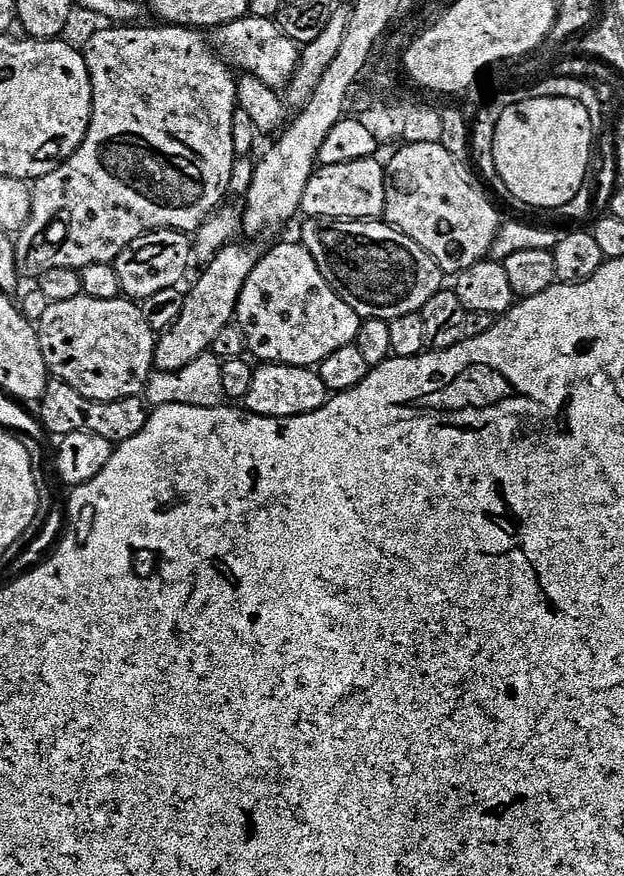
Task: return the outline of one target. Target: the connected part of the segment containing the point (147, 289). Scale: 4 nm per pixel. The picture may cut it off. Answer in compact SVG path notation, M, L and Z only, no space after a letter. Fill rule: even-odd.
M160 228L130 242L130 246L126 246L126 250L122 250L122 254L114 261L114 267L120 278L123 295L142 302L150 298L150 294L158 294L158 290L179 285L180 279L188 272L191 260L194 260L193 237L187 232L178 232L175 228Z

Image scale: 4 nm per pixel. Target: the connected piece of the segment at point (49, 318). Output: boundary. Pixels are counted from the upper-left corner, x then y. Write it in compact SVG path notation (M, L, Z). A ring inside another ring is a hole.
M81 295L78 298L70 298L66 302L49 303L46 314L42 314L42 318L38 321L38 331L40 333L40 345L44 351L44 357L48 363L51 375L58 380L65 380L70 386L74 386L82 394L86 394L86 398L91 400L101 400L102 402L114 402L122 398L130 398L131 396L141 395L148 387L148 378L154 371L156 363L156 341L157 333L153 332L148 319L144 317L144 309L139 303L133 302L128 298L118 300L103 300L102 298L94 298L93 296Z

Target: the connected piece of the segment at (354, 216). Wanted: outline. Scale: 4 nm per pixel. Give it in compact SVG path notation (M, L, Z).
M369 158L366 160L355 160L354 162L342 162L341 164L335 164L334 166L317 167L310 178L310 182L306 186L306 194L304 195L301 204L303 215L308 218L319 218L322 220L374 220L383 217L384 203L386 202L386 182L384 181L386 168L383 163L379 164L378 161L379 159Z

